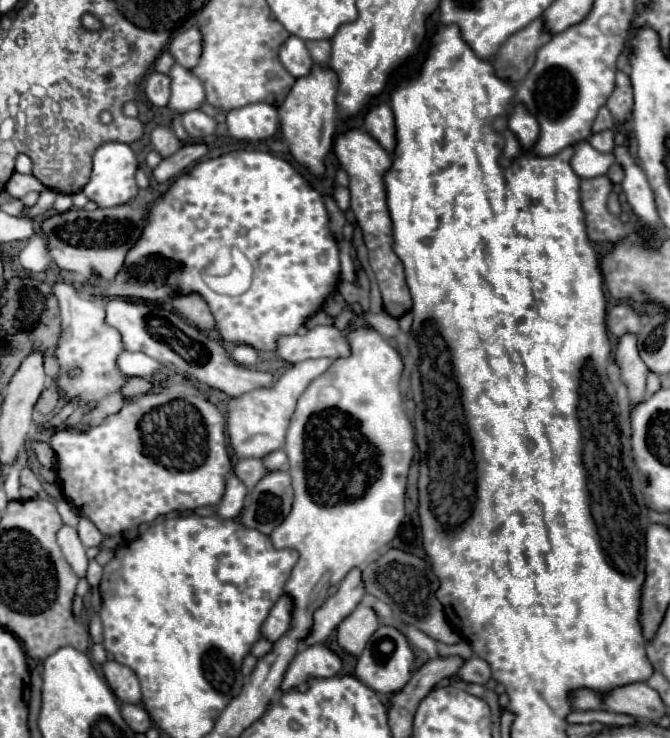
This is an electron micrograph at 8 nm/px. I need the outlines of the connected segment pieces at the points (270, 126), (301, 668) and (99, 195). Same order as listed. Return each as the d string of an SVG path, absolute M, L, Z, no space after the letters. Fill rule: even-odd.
M247 104L227 114L229 134L237 140L265 140L279 128L277 108L269 104Z
M313 644L309 648L301 648L293 662L289 664L281 690L299 688L305 690L309 678L331 678L341 670L341 658L325 644Z
M121 142L103 144L101 148L97 148L97 152L93 156L93 174L91 174L89 184L83 188L83 194L89 200L93 200L99 208L121 206L129 200L133 200L137 194L137 182L135 182L137 168L135 166L139 166L139 160L127 144L121 144Z

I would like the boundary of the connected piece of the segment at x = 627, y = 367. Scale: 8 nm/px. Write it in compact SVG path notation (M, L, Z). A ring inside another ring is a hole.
M627 334L619 340L615 362L621 368L621 382L627 386L629 402L635 406L637 402L643 402L645 398L645 380L647 380L647 366L639 358L637 352L637 336Z

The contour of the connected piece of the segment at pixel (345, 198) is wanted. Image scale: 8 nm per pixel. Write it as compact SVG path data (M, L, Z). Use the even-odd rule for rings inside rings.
M334 186L333 198L338 203L340 210L346 211L350 207L350 192L348 188Z

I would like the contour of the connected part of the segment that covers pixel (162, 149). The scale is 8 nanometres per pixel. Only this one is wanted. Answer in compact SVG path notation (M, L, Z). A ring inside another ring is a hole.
M155 126L151 132L151 144L159 154L163 154L163 158L175 154L181 146L181 142L177 140L177 136L169 126Z

